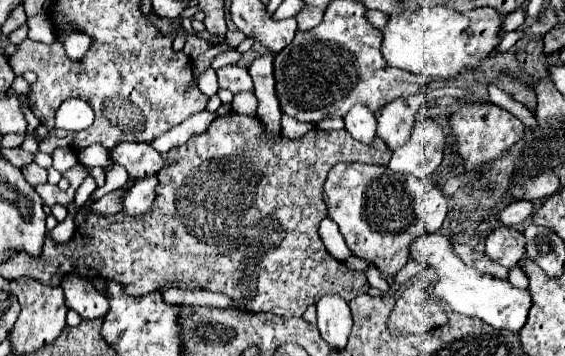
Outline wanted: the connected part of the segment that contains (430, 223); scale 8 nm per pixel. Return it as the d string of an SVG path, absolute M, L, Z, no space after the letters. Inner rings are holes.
M381 165L333 166L324 183L323 196L327 215L339 225L351 253L359 259L373 261L383 277L397 273L407 263L413 237L437 233L447 215L447 199L435 185Z

